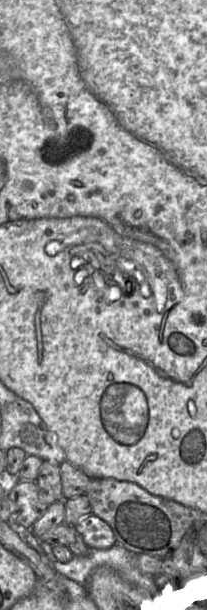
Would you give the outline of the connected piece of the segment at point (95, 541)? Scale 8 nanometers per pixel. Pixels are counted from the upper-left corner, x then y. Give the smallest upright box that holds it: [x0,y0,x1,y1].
[73,515,117,550]

